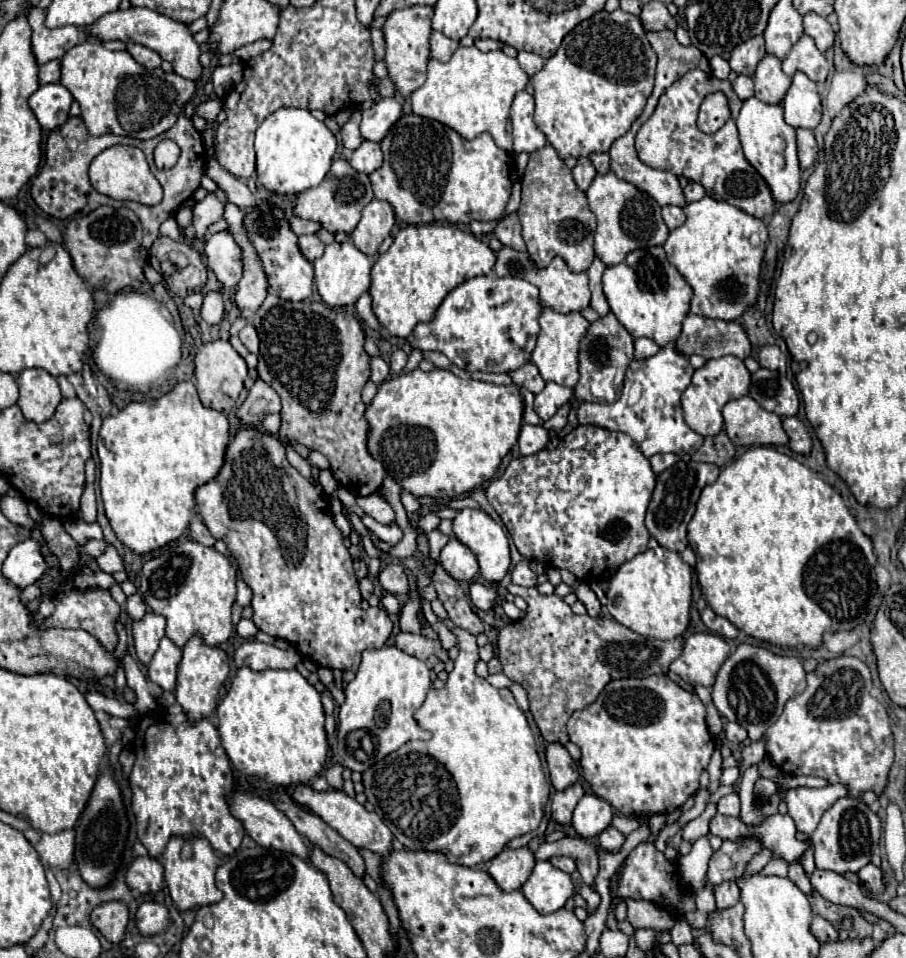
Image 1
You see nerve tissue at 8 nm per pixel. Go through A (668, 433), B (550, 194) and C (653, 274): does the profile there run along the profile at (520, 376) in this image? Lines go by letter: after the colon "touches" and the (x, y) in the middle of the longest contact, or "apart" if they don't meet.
A: apart
B: apart
C: apart

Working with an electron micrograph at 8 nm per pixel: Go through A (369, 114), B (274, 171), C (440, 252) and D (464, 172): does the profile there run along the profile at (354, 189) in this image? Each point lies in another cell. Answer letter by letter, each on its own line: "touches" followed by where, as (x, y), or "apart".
A: apart
B: touches (320, 182)
C: apart
D: touches (371, 185)

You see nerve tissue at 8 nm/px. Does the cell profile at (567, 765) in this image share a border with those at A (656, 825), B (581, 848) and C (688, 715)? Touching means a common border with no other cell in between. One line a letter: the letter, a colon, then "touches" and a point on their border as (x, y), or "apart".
A: apart
B: apart
C: touches (579, 770)

